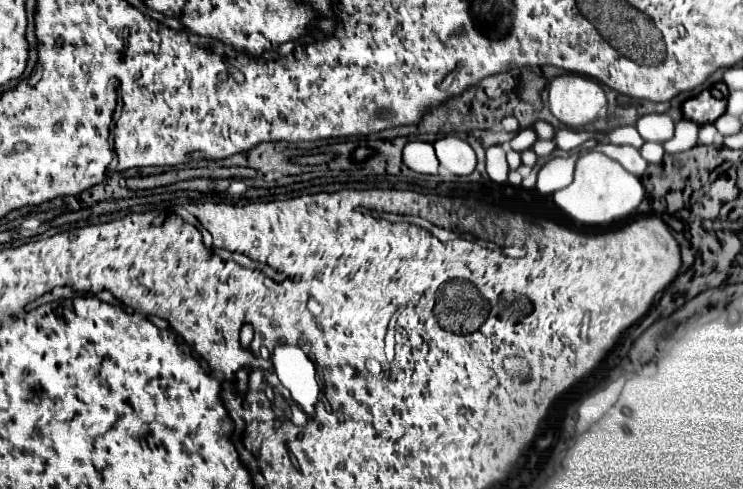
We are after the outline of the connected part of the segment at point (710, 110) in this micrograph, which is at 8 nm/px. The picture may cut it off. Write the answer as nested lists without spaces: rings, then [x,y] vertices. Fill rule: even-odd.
[[[705,89],[697,97],[691,97],[689,101],[683,103],[683,115],[685,119],[705,125],[717,121],[725,113],[725,107],[727,107],[725,93],[715,89]]]

